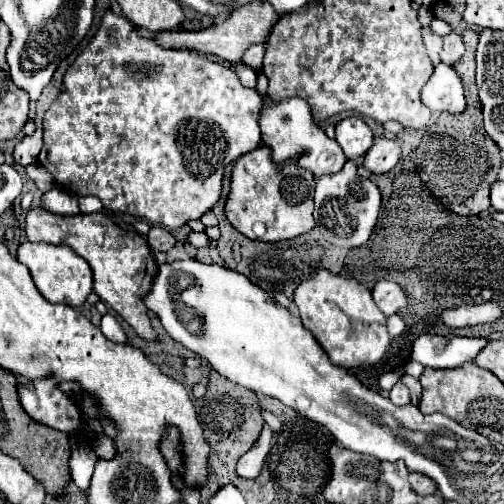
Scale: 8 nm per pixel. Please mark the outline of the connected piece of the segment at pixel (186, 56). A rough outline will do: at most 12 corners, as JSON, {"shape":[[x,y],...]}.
{"shape":[[104,11],[38,163],[178,229],[260,145],[230,67]]}

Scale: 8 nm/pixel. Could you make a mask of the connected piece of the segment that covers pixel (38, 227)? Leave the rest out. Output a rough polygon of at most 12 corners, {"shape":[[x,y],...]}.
{"shape":[[104,213],[26,215],[28,241],[68,245],[94,291],[144,339],[158,271],[140,233]]}

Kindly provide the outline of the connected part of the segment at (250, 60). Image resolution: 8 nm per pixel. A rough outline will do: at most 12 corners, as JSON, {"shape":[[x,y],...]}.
{"shape":[[252,45],[246,51],[242,63],[260,69],[264,45]]}

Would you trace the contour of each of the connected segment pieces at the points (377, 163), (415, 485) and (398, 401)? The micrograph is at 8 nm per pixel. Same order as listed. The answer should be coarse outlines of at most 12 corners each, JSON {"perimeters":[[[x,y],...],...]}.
{"perimeters":[[[374,139],[362,165],[370,173],[390,171],[400,159],[398,141]],[[410,473],[408,481],[416,495],[434,495],[436,485],[424,475]],[[400,381],[390,389],[394,405],[408,405],[408,387]]]}

